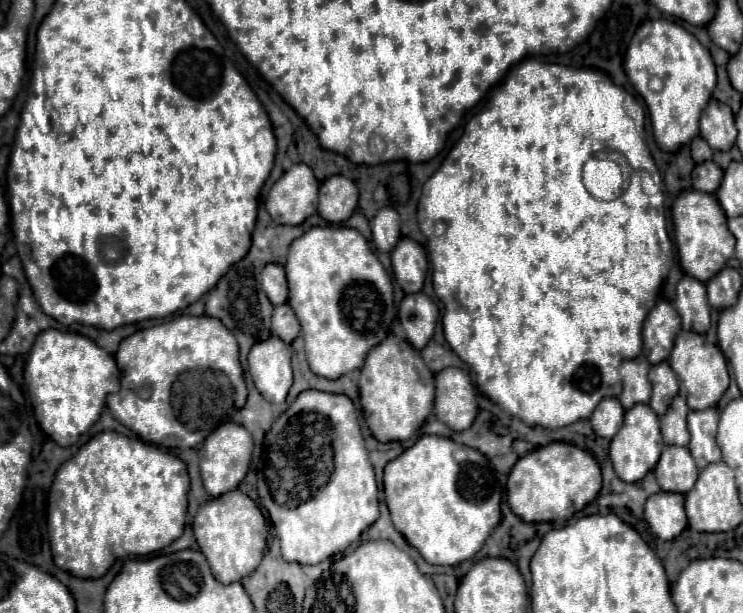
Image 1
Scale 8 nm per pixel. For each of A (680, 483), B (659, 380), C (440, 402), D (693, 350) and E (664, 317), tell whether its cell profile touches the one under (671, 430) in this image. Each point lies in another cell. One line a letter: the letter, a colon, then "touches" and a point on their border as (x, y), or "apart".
A: touches (676, 444)
B: touches (668, 406)
C: apart
D: touches (685, 401)
E: apart

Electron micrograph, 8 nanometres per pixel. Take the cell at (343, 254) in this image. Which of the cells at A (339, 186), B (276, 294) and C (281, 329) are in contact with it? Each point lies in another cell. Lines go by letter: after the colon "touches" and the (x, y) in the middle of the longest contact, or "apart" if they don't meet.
A: touches (336, 224)
B: touches (286, 283)
C: touches (296, 316)

